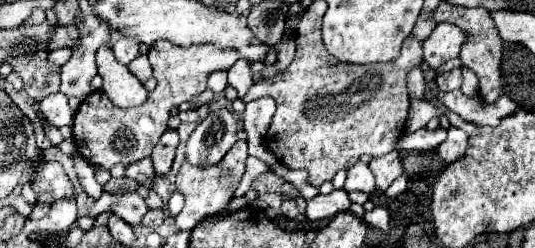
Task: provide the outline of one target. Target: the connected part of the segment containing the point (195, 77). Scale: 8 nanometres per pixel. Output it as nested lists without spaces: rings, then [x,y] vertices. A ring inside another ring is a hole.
[[[157,40],[149,50],[149,62],[153,66],[153,76],[157,78],[157,88],[149,94],[147,104],[123,110],[113,106],[105,92],[93,92],[87,96],[73,122],[73,140],[79,146],[79,154],[93,166],[105,170],[111,170],[119,162],[129,166],[131,162],[151,156],[153,146],[167,130],[171,108],[199,96],[207,88],[207,78],[213,70],[229,70],[237,60],[239,52],[233,48],[215,48],[209,44],[183,48],[169,40]]]

